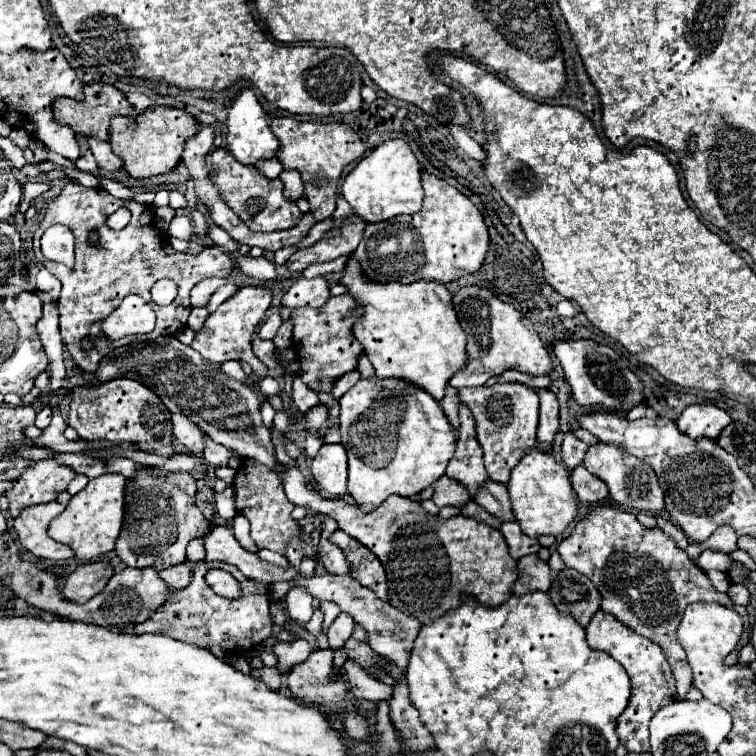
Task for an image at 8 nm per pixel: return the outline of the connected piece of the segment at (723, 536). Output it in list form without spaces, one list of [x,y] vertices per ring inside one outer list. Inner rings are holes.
[[[718,526],[716,530],[714,530],[714,534],[706,540],[706,542],[702,544],[698,544],[700,548],[700,554],[703,550],[708,548],[714,548],[714,550],[720,550],[720,552],[730,552],[730,550],[734,550],[736,548],[736,532],[732,530],[732,526]],[[711,544],[714,544],[714,547],[711,547]]]

